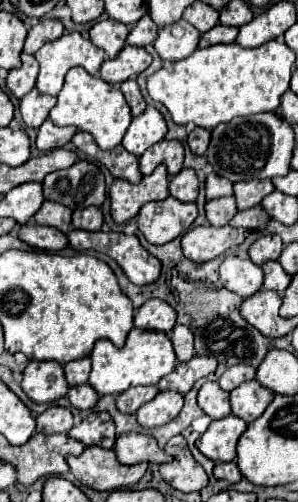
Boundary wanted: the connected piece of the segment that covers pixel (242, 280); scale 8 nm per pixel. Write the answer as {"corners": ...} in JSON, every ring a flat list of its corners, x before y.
{"corners":[[237,255,225,257,219,267,219,273,223,287,241,295,243,299,257,293,263,287,261,267,255,265,251,259,241,259]]}

